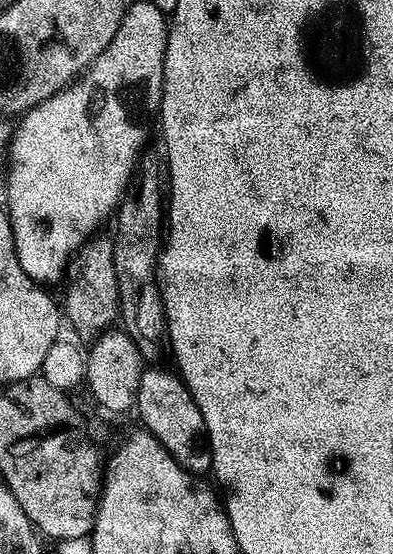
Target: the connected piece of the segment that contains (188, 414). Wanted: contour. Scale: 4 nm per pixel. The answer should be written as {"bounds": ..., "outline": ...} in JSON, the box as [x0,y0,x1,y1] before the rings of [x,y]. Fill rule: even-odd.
{"bounds":[134,370,211,477],"outline":[[[144,370],[143,374],[139,376],[139,388],[135,394],[134,410],[139,411],[139,419],[143,422],[140,424],[150,435],[157,437],[157,441],[169,452],[173,461],[177,461],[196,477],[202,476],[202,471],[205,473],[211,471],[211,448],[207,437],[207,426],[201,417],[201,409],[197,409],[197,401],[193,401],[191,390],[178,374],[172,373],[170,375],[167,371]]]}

